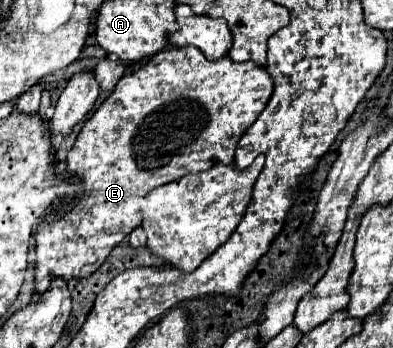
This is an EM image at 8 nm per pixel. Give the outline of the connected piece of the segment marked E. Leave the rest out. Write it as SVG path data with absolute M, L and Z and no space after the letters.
M171 46L169 50L163 50L161 54L155 54L155 58L151 58L151 62L143 64L137 72L133 74L125 74L115 90L103 100L103 104L95 110L95 114L83 124L77 140L75 140L75 146L69 150L67 154L67 172L71 176L75 176L81 184L83 184L83 194L77 198L75 206L71 210L65 210L65 212L51 212L49 216L45 216L41 220L41 224L37 226L37 270L35 270L35 292L45 292L49 288L49 282L57 276L63 276L65 280L69 278L85 278L85 276L91 276L103 262L105 258L109 256L111 248L117 246L133 228L137 228L141 224L141 202L143 196L147 196L153 188L157 186L163 186L163 184L169 184L169 182L175 182L187 174L193 174L193 172L203 172L203 170L209 170L211 166L215 164L233 164L235 160L235 148L237 148L237 142L241 138L241 134L257 120L257 116L263 112L263 108L267 106L269 98L273 94L273 80L271 76L267 74L265 68L253 64L253 62L233 62L229 56L223 56L215 62L207 60L195 46L183 46L183 48L175 48Z

